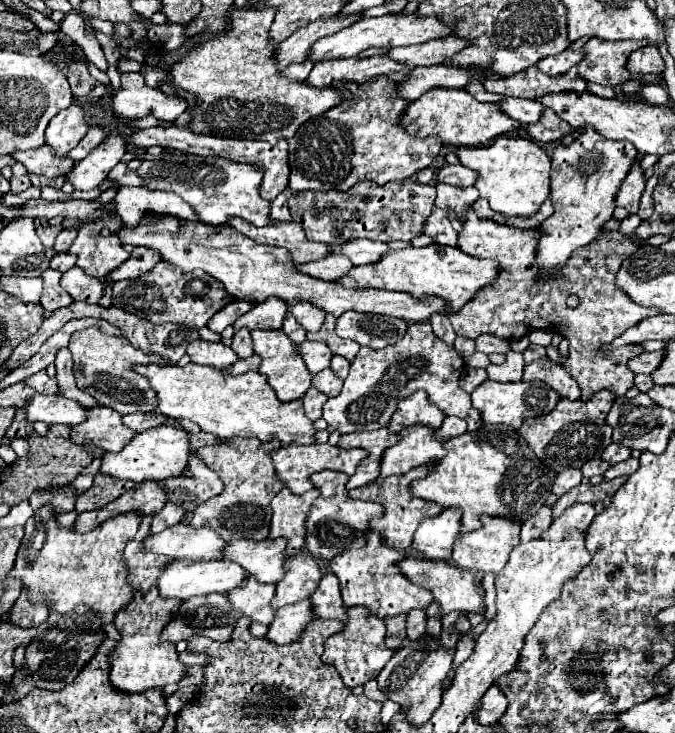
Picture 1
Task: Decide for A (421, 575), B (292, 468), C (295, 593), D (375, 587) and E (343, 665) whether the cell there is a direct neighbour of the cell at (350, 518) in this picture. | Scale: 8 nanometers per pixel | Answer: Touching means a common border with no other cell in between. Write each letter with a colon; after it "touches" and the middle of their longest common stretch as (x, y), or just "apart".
A: apart
B: touches (323, 470)
C: touches (310, 553)
D: touches (351, 548)
E: apart

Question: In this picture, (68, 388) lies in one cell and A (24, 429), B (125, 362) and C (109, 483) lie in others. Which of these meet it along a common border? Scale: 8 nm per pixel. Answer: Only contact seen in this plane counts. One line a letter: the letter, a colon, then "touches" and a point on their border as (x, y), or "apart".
A: apart
B: touches (75, 378)
C: apart

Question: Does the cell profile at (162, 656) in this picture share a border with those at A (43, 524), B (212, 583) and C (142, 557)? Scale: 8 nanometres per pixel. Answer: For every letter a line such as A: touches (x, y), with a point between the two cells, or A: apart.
A: touches (123, 607)
B: touches (166, 597)
C: touches (145, 592)

